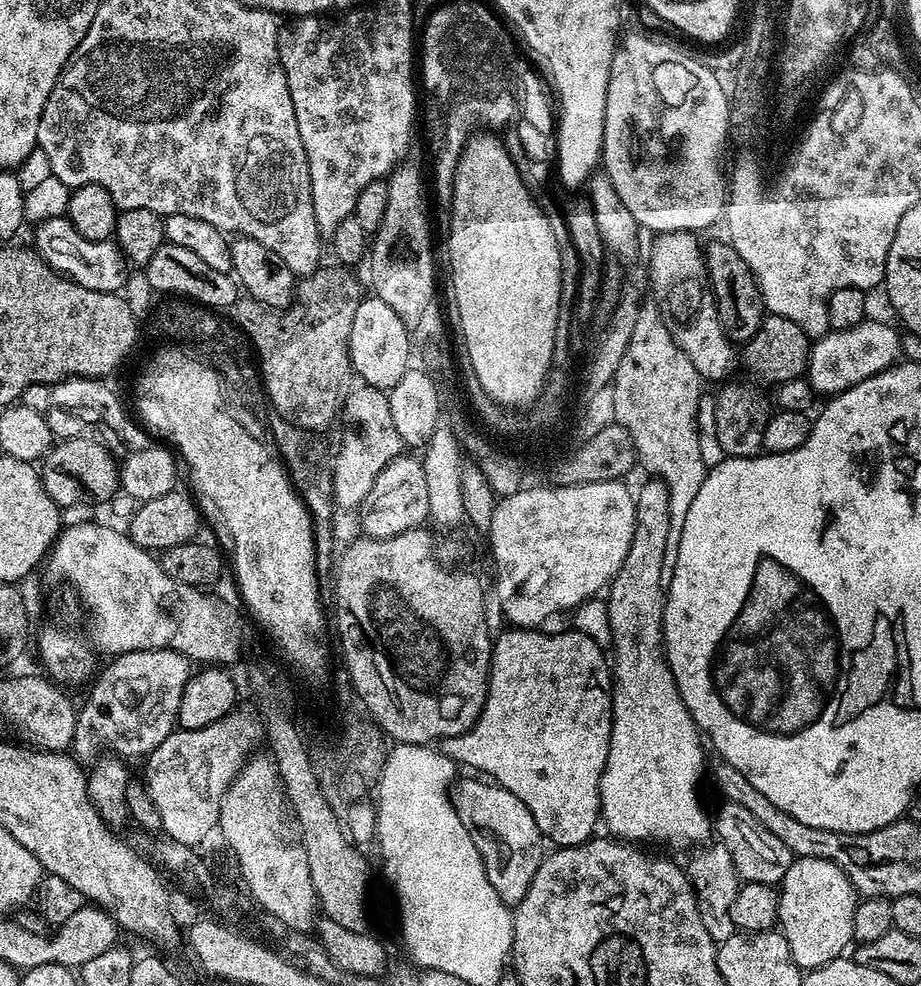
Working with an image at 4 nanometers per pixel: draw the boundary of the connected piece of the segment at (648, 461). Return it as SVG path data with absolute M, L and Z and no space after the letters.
M655 297L641 299L630 343L613 380L613 394L614 422L631 434L639 467L654 468L653 473L666 484L670 494L670 529L659 579L662 588L667 591L673 582L687 511L702 488L707 467L702 460L697 426L698 406L704 395L704 384L694 364L676 344L660 311L661 305Z

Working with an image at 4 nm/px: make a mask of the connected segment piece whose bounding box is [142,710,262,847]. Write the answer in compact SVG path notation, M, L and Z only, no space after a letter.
M233 710L218 722L205 728L173 730L166 738L166 742L162 742L147 754L142 782L154 806L158 808L165 835L184 845L195 847L206 839L212 830L214 832L217 829L220 821L220 801L224 799L226 790L249 759L250 752L247 752L247 748L254 747L256 739L261 739L262 736L261 725L253 720L243 716L240 710Z

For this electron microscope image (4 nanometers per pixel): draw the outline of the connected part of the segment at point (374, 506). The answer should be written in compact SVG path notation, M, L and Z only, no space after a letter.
M408 454L398 455L378 474L374 486L359 506L361 533L376 540L385 540L411 528L421 527L429 519L429 510L430 497L426 494L423 463Z

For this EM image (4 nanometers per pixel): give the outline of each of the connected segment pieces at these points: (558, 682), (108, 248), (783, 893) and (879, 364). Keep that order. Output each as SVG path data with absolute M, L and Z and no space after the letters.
M513 627L512 632L504 632L499 637L495 637L492 646L492 669L488 672L488 693L484 708L480 712L480 717L476 719L469 732L462 733L461 736L451 736L437 741L436 749L451 760L455 760L457 765L469 764L472 768L477 768L489 781L495 782L506 791L514 794L522 800L523 805L530 814L534 814L534 822L538 826L540 835L545 841L551 842L556 848L569 848L584 844L587 840L593 839L592 832L598 828L600 814L600 779L606 766L606 754L610 746L610 734L612 733L612 673L610 671L610 660L605 649L600 648L586 634L569 630L569 632L540 632L544 630L533 630L530 628Z
M64 216L50 218L35 225L36 244L34 251L61 276L67 276L78 286L86 286L86 290L99 292L121 291L124 284L124 268L126 257L111 239L87 240L74 230L74 226Z
M796 858L778 885L779 931L790 946L797 968L811 970L845 955L844 947L853 943L854 910L858 893L846 874L826 858Z
M866 318L858 326L850 326L850 330L829 330L811 345L806 379L813 392L831 398L850 386L858 386L858 382L866 382L866 378L892 367L901 359L901 333L896 333L880 320L872 319Z

